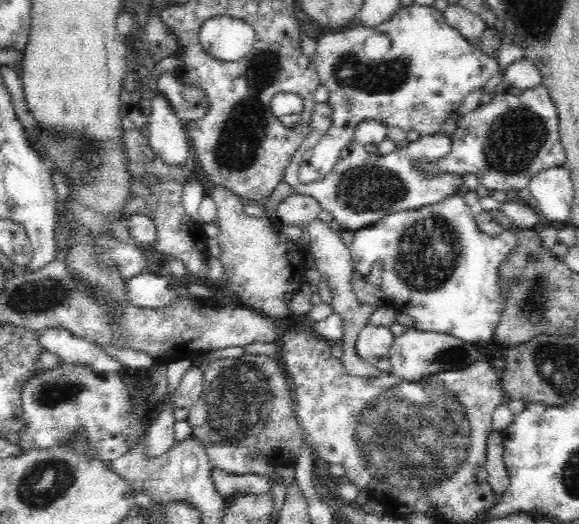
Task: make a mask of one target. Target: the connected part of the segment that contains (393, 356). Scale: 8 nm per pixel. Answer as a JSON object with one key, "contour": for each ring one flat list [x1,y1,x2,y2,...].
{"contour":[[414,327,402,333,390,351,390,361,392,361,392,375,396,375,402,381,416,383,424,381,436,373,446,373,446,371,464,371,470,365,478,361,478,349,450,333,434,333,434,331,416,331]]}

